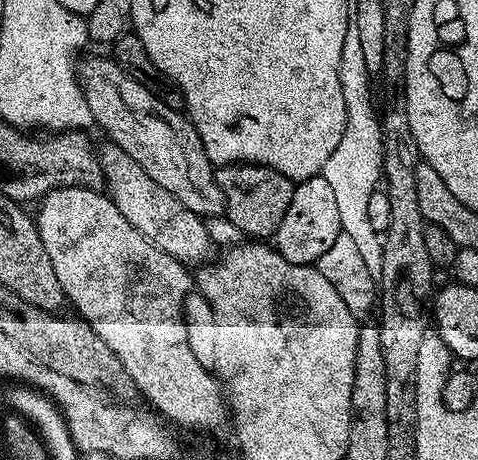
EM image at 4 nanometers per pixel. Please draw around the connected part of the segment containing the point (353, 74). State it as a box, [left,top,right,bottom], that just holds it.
[322,31,384,275]

